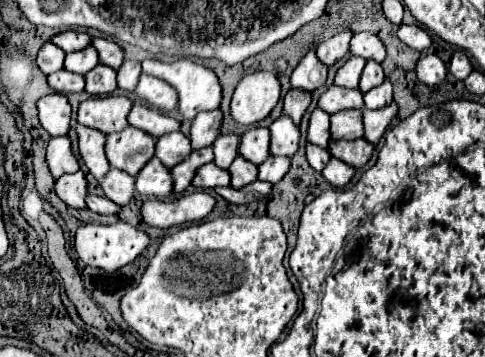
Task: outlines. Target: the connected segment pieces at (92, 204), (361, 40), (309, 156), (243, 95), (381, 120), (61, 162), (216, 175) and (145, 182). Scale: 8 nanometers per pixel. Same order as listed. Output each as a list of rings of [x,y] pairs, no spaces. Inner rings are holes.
[[[96,195],[86,197],[86,207],[98,215],[116,215],[120,211],[120,207],[114,201],[110,201],[106,197],[96,197]]]
[[[356,33],[350,41],[350,53],[364,59],[374,59],[376,63],[382,63],[386,57],[386,49],[382,41],[372,33]]]
[[[306,143],[306,161],[310,163],[312,169],[322,171],[324,165],[328,163],[328,159],[330,159],[330,153],[328,153],[326,149],[316,147],[316,145],[312,145],[312,143]]]
[[[258,71],[246,75],[232,97],[232,119],[242,125],[252,125],[270,115],[280,99],[280,83],[274,73]]]
[[[392,103],[384,109],[362,109],[362,123],[364,123],[364,135],[362,139],[366,139],[368,143],[378,143],[378,139],[384,135],[386,127],[390,125],[390,121],[396,117],[398,107]]]
[[[56,137],[48,141],[46,147],[46,163],[50,173],[58,179],[64,173],[76,173],[80,169],[78,159],[72,153],[68,137]]]
[[[214,163],[200,167],[192,179],[192,185],[196,189],[216,189],[216,187],[226,187],[228,183],[230,183],[230,173],[218,169]]]
[[[152,157],[142,171],[136,175],[136,191],[146,197],[166,199],[172,195],[172,175],[170,169],[166,169],[160,159]]]

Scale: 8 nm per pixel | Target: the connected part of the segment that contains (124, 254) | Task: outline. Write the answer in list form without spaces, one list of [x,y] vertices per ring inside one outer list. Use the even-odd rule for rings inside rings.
[[[112,223],[112,225],[82,225],[78,227],[76,235],[74,235],[74,249],[78,253],[78,257],[90,265],[90,267],[98,267],[104,271],[116,271],[128,263],[132,263],[150,243],[150,237],[128,225],[128,223]]]

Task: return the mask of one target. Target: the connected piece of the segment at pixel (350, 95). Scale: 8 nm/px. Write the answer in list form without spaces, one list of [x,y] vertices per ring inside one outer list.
[[[332,85],[332,87],[328,87],[326,93],[322,93],[318,107],[330,115],[338,113],[338,111],[346,111],[346,109],[362,109],[364,107],[362,91]]]

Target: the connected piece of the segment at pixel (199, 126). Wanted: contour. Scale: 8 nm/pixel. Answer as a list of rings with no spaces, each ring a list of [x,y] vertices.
[[[220,109],[200,111],[192,121],[192,133],[190,133],[192,149],[210,147],[220,135],[220,125],[222,125],[222,111]]]

